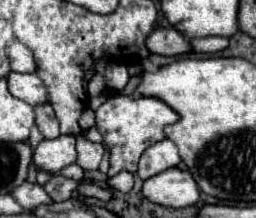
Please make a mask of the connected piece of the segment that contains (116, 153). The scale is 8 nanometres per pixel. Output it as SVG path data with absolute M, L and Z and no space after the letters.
M112 96L96 110L96 126L104 138L106 148L110 150L110 170L108 178L118 174L120 170L136 172L138 160L142 152L166 138L164 126L178 122L180 116L160 98L126 98L126 96Z

